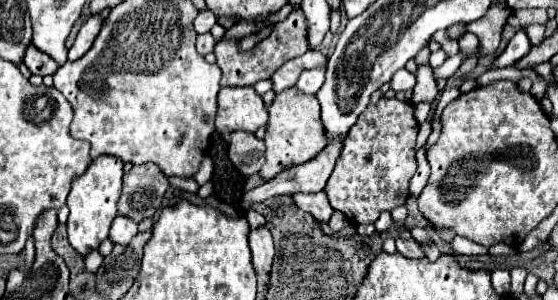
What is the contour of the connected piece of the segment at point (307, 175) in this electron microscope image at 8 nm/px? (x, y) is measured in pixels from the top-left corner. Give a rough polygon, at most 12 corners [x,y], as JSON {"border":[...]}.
{"border":[[344,140],[242,196],[250,228],[266,226],[250,202],[324,190]]}

